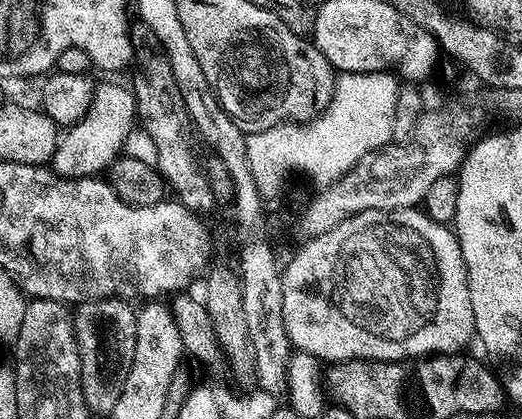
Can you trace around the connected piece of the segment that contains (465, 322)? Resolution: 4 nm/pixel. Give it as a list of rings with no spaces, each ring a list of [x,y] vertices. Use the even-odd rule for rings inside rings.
[[[414,207],[411,209],[392,209],[391,211],[363,211],[359,215],[355,215],[351,219],[347,219],[343,223],[339,223],[339,227],[335,227],[331,231],[327,231],[318,237],[308,238],[304,242],[305,245],[293,258],[289,261],[289,266],[284,266],[281,273],[281,286],[283,287],[283,323],[285,324],[285,331],[289,336],[289,344],[294,350],[302,353],[310,353],[311,356],[317,358],[318,362],[325,363],[325,361],[334,361],[340,363],[343,361],[405,361],[415,357],[423,357],[435,353],[460,353],[466,347],[465,344],[470,340],[471,342],[475,337],[475,319],[471,311],[471,295],[469,294],[469,277],[465,274],[465,264],[463,263],[463,255],[461,248],[457,242],[456,232],[448,224],[438,223],[432,221],[428,215],[425,214],[420,208]]]

